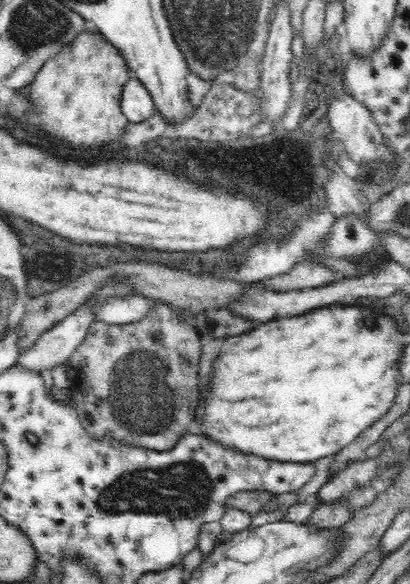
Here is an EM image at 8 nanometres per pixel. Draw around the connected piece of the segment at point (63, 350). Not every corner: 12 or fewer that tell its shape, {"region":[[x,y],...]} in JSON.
{"region":[[82,304],[27,346],[17,367],[65,365],[90,328]]}

